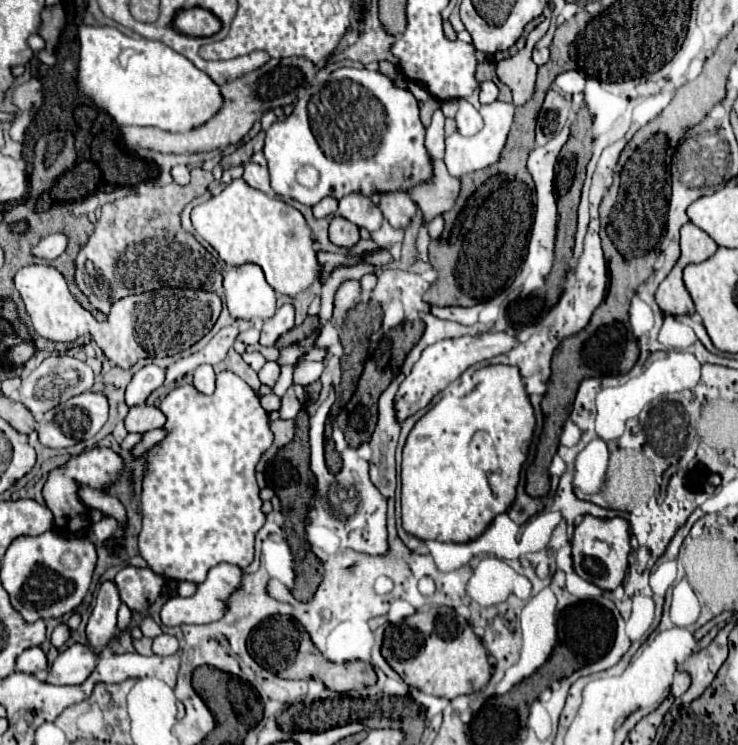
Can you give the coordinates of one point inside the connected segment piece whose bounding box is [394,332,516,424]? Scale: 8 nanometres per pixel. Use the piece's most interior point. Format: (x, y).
(441, 363)

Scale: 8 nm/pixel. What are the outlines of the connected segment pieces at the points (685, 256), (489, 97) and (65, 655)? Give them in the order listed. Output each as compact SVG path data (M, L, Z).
M684 224L680 228L680 258L676 262L676 268L672 270L672 276L668 276L666 282L672 282L672 286L676 286L676 280L680 278L680 272L684 266L694 264L694 262L704 262L706 258L710 258L716 252L716 242L700 228L696 228L694 224Z
M488 82L488 86L480 86L480 102L490 104L498 98L498 88L494 82Z
M72 644L54 660L52 672L46 678L50 684L82 684L94 670L98 652L90 644Z

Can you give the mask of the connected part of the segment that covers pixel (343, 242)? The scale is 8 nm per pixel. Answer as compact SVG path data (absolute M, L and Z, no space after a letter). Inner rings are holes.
M334 216L330 222L330 240L336 246L344 246L350 248L358 242L360 234L358 234L358 226L354 226L354 222L342 218L342 216Z

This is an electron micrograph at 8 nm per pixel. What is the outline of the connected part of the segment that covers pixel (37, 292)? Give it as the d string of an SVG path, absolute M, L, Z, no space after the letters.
M46 264L26 266L18 270L14 280L16 280L16 290L20 292L26 304L26 312L30 314L30 320L34 324L34 330L40 336L54 342L74 342L80 336L86 336L86 330L84 330L86 320L90 322L94 316L74 300L64 276L54 266L46 266Z

